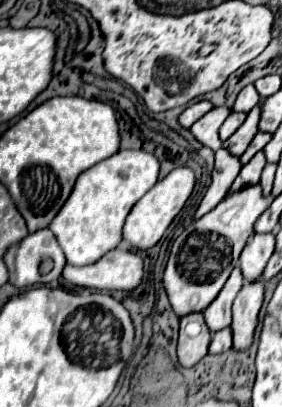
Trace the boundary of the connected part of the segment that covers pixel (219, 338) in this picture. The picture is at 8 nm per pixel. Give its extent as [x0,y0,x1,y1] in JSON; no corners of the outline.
[208,327,232,355]

